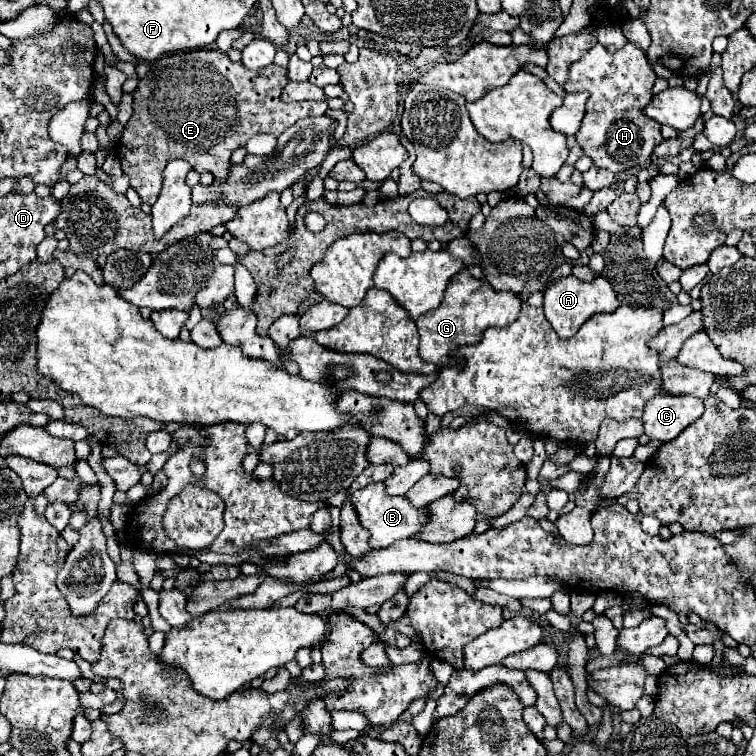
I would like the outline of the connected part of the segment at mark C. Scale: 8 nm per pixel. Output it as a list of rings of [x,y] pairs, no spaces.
[[[654,395],[644,409],[644,433],[650,439],[672,441],[704,413],[702,399],[692,395]]]

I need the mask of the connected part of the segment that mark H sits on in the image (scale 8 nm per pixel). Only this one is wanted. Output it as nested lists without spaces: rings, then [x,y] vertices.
[[[598,43],[570,67],[570,77],[564,85],[564,91],[590,93],[582,127],[574,137],[584,155],[588,155],[596,167],[620,173],[644,165],[650,159],[654,147],[662,141],[662,125],[642,113],[642,107],[646,107],[646,103],[652,99],[654,79],[656,73],[646,61],[646,53],[632,43],[614,53]]]

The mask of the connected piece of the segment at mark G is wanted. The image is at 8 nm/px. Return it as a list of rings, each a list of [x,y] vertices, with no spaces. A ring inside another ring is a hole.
[[[460,271],[458,275],[454,275],[446,287],[446,295],[444,295],[444,301],[440,303],[440,307],[436,307],[434,311],[430,313],[424,313],[416,319],[416,327],[418,327],[418,333],[420,333],[420,357],[424,361],[430,361],[438,367],[464,367],[464,361],[452,357],[452,351],[456,351],[458,347],[462,345],[472,345],[472,343],[478,343],[478,339],[482,339],[482,331],[486,327],[508,327],[516,321],[518,317],[518,311],[520,311],[520,299],[510,293],[510,291],[494,291],[488,283],[484,281],[478,281],[474,279],[468,271]]]

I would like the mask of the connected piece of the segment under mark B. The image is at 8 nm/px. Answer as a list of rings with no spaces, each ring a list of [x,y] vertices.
[[[370,483],[368,487],[356,491],[354,495],[350,495],[352,505],[360,517],[362,527],[366,527],[370,531],[370,547],[372,549],[380,549],[380,547],[388,547],[390,543],[398,541],[398,539],[410,539],[416,533],[420,533],[426,527],[428,521],[428,507],[414,507],[406,497],[392,497],[386,493],[386,485],[384,483]]]

